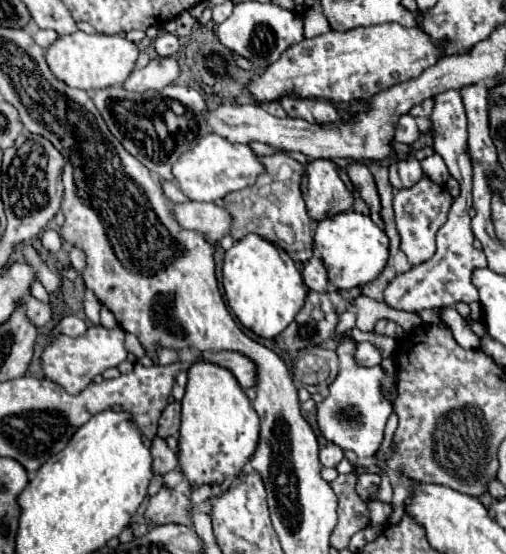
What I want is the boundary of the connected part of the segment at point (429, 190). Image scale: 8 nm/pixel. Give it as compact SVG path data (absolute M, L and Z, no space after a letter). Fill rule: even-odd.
M423 177L411 189L401 189L401 191L395 193L393 207L395 207L397 231L401 235L401 251L407 255L407 259L409 259L411 265L425 263L425 259L433 257L435 235L437 235L439 227L445 223L451 203L453 203L453 197L447 195L439 185L435 185L427 177Z

